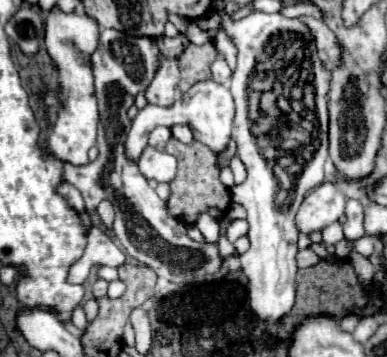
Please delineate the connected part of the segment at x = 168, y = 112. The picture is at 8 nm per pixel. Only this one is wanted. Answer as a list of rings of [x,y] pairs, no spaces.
[[[206,80],[206,82],[198,82],[194,84],[188,92],[184,92],[174,106],[170,108],[162,108],[162,106],[152,106],[148,104],[144,110],[138,112],[138,116],[132,120],[132,128],[126,136],[126,144],[124,144],[124,152],[128,154],[128,158],[132,158],[132,162],[140,160],[140,154],[144,152],[144,148],[148,146],[148,134],[152,132],[154,126],[172,126],[172,124],[186,124],[190,126],[194,138],[202,144],[206,144],[212,152],[222,152],[228,142],[232,140],[232,128],[234,128],[234,98],[230,94],[230,90],[214,80]]]

